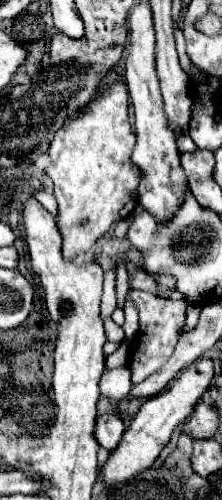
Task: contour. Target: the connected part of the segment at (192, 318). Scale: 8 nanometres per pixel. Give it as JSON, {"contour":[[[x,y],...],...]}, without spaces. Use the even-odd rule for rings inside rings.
{"contour":[[[188,305],[186,307],[186,321],[184,325],[180,327],[180,333],[186,333],[186,331],[192,331],[198,323],[198,315],[200,315],[200,307],[198,305]]]}

